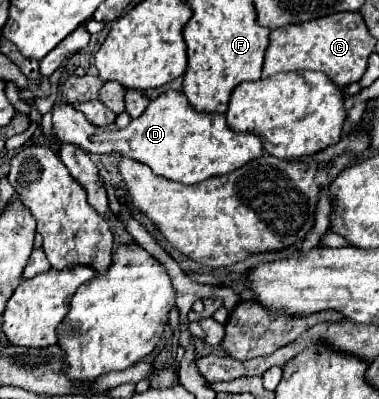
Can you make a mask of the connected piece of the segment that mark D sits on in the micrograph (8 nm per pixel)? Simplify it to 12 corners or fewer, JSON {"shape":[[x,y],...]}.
{"shape":[[165,91],[125,129],[53,107],[61,143],[185,185],[263,155],[225,115]]}

